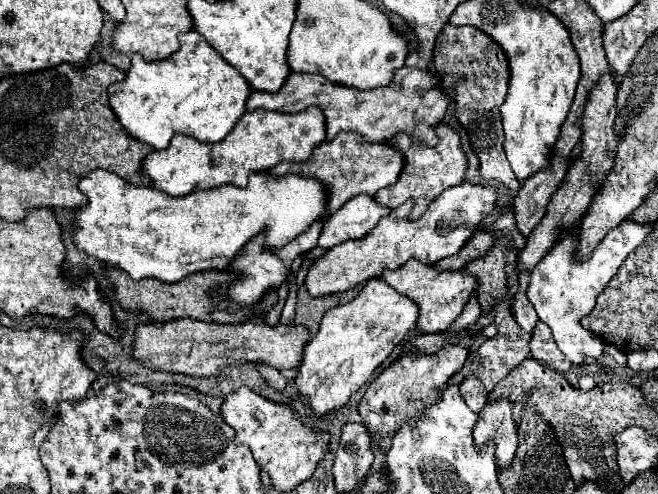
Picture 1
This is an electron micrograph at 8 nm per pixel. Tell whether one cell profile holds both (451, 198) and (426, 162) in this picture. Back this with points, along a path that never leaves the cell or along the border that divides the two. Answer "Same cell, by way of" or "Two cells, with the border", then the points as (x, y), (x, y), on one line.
Two cells, with the border (418, 220), (427, 212), (435, 198), (438, 198), (447, 188), (452, 188), (464, 182)

